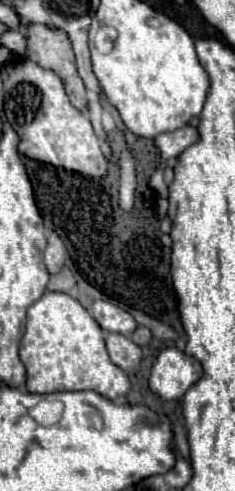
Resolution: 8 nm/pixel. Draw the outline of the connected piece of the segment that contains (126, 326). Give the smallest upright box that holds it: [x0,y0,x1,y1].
[89,301,137,335]

